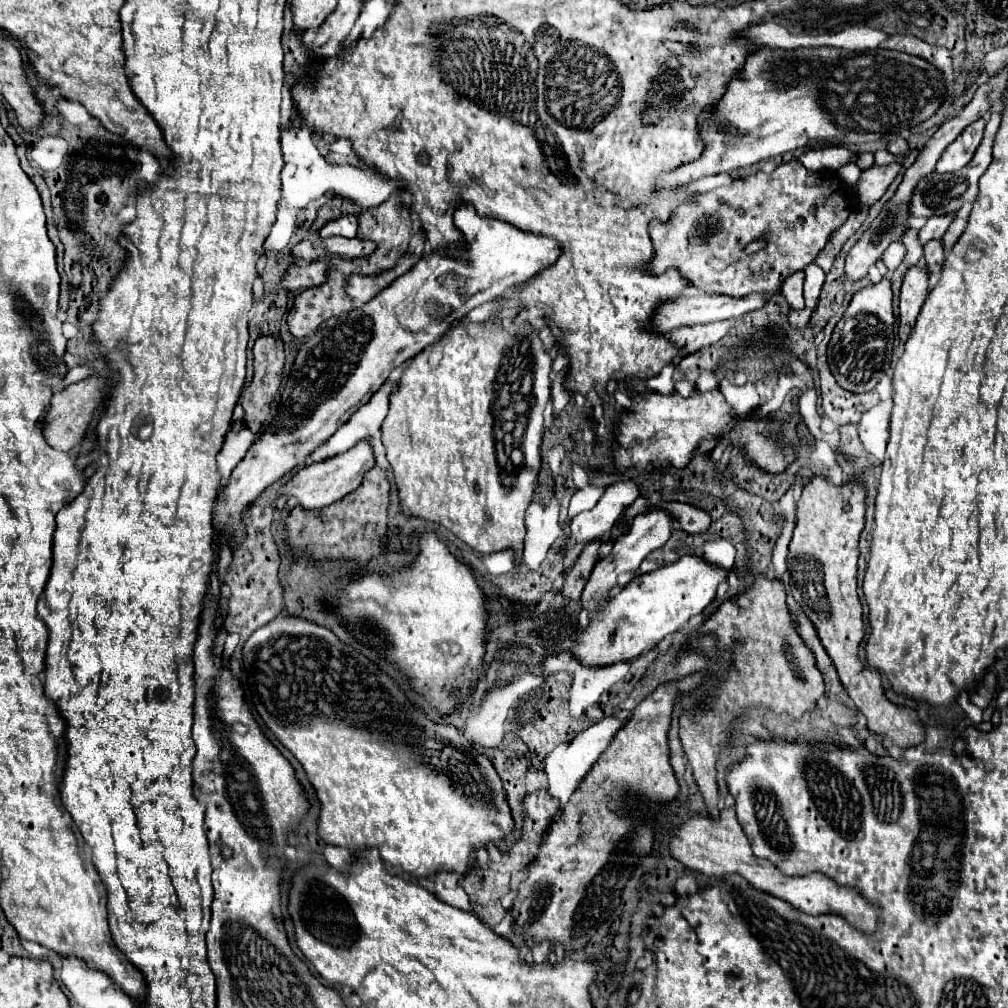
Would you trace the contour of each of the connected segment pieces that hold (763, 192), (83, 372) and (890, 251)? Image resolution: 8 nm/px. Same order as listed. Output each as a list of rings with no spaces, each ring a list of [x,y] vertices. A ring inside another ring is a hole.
[[[800,161],[782,163],[772,173],[758,171],[756,175],[748,175],[736,179],[730,187],[718,187],[708,193],[698,195],[696,205],[680,205],[674,209],[670,223],[652,221],[650,237],[654,241],[656,255],[650,263],[652,273],[664,273],[668,267],[680,269],[680,273],[692,281],[694,287],[704,291],[720,291],[730,297],[742,297],[752,291],[774,295],[782,281],[804,269],[814,257],[824,249],[830,235],[846,223],[850,215],[850,201],[846,199],[844,185],[834,173],[816,173],[808,171]],[[766,237],[768,245],[754,253],[746,255],[744,247],[752,239]]]
[[[78,366],[72,369],[69,369],[66,377],[64,377],[64,386],[68,386],[72,383],[81,381],[91,375],[92,369],[87,366]]]
[[[900,241],[892,243],[892,245],[890,245],[890,247],[884,251],[882,261],[884,261],[884,265],[888,267],[888,271],[894,271],[894,269],[896,269],[896,267],[902,263],[904,253],[906,253],[906,249],[904,249],[904,245],[902,245]]]

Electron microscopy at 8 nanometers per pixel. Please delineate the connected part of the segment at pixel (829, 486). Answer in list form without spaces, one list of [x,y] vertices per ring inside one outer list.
[[[816,475],[804,485],[798,501],[798,521],[788,553],[790,589],[796,603],[816,625],[818,637],[830,655],[846,693],[856,709],[866,715],[868,729],[876,735],[890,737],[898,747],[914,747],[924,743],[926,729],[918,713],[908,707],[892,705],[882,691],[880,673],[860,663],[858,645],[864,637],[862,607],[858,601],[858,537],[864,529],[866,513],[866,485],[862,481],[848,481],[834,485],[826,475]]]

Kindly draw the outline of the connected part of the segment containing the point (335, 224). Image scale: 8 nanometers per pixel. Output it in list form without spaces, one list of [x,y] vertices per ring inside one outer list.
[[[342,215],[342,217],[334,219],[334,221],[328,221],[328,223],[318,231],[318,235],[320,235],[320,237],[332,237],[332,235],[356,237],[356,231],[358,231],[356,215]]]

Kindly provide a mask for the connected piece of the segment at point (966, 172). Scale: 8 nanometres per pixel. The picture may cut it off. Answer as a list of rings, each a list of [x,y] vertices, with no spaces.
[[[986,127],[986,131],[984,131],[984,151],[976,151],[972,161],[966,167],[958,169],[956,173],[946,173],[946,175],[952,175],[950,183],[942,181],[942,187],[940,187],[940,185],[932,183],[932,175],[924,177],[914,191],[914,199],[912,199],[912,205],[910,205],[912,217],[930,217],[934,213],[936,215],[956,215],[962,205],[972,205],[974,199],[978,197],[978,179],[988,169],[988,165],[992,161],[992,143],[994,143],[996,133],[998,133],[998,127]]]

